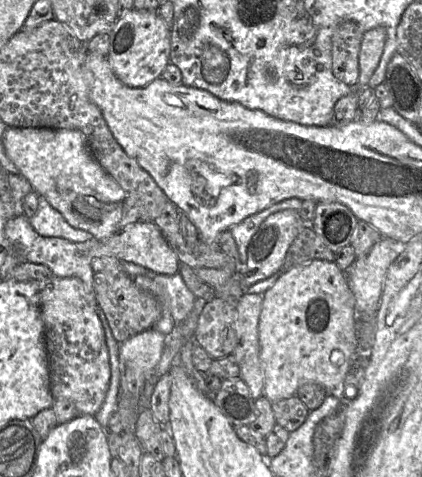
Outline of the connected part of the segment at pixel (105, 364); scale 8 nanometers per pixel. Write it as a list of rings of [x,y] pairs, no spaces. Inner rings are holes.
[[[55,276],[53,281],[40,291],[40,306],[41,306],[42,320],[44,324],[44,334],[46,337],[48,373],[50,378],[51,392],[54,398],[66,398],[72,401],[80,414],[90,414],[94,416],[101,409],[105,401],[111,377],[109,351],[105,339],[104,330],[97,313],[97,301],[95,293],[87,290],[83,282],[76,277],[60,278]]]

